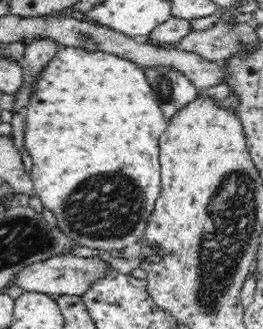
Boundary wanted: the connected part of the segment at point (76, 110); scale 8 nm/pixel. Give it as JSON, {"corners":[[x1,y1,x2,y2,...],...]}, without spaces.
{"corners":[[60,46,57,54,40,70,30,98,25,110,23,110,25,116,24,146,29,151,29,156,31,156,33,162,30,178,41,203,57,218,57,227,73,239,77,245,90,249,111,252,112,250,125,249,135,242,143,242,145,228,147,228,153,206,155,206,155,200,159,198,159,190,161,190,159,136,167,128,165,115,159,108,159,102,157,102,153,89,145,76,144,67,140,67,129,59,119,58,114,54,101,51,89,52,82,48]]}

